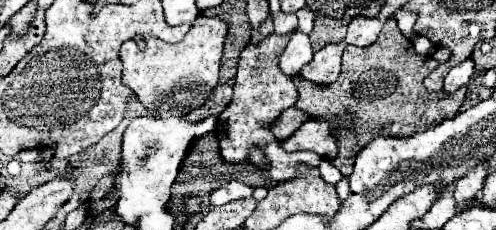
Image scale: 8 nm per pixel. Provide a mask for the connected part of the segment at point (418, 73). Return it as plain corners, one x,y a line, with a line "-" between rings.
388,19
382,27
378,41
370,47
354,47
348,45
342,57
342,73
338,81
328,87
316,87
306,79
294,77
298,87
296,107
306,111
316,119
338,119
346,113
354,113
358,119
340,129
338,137
338,157
332,159
332,165
342,175
352,175
354,159
358,151
362,151
376,137
410,137
428,127
434,127
440,119
452,117
460,111
460,105
466,97
468,87
462,87
454,95
446,95
444,91
428,91
424,87
426,75
438,67
430,55
416,55
414,45
406,39
396,19

